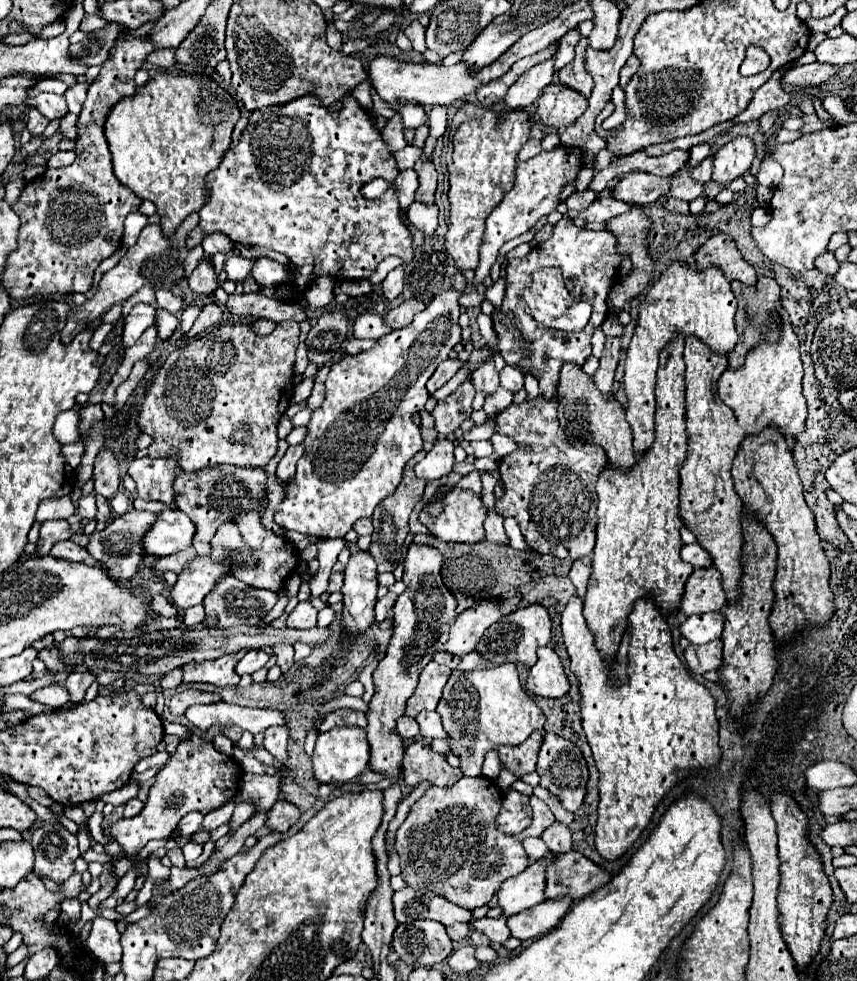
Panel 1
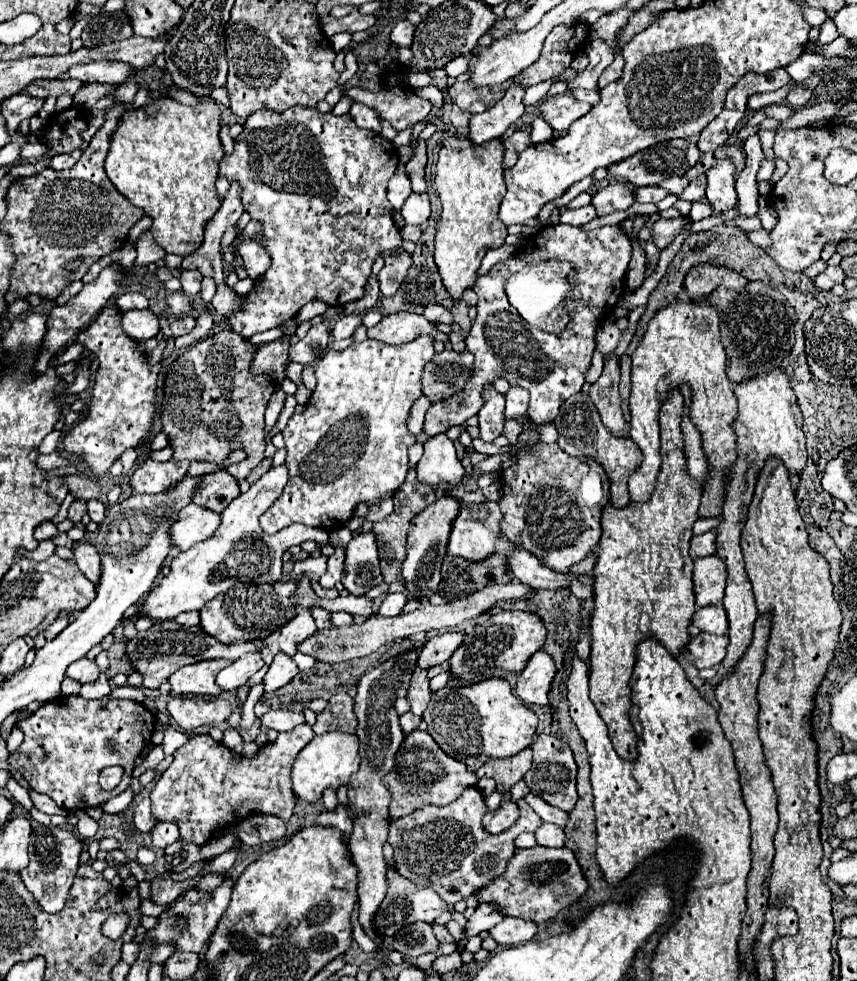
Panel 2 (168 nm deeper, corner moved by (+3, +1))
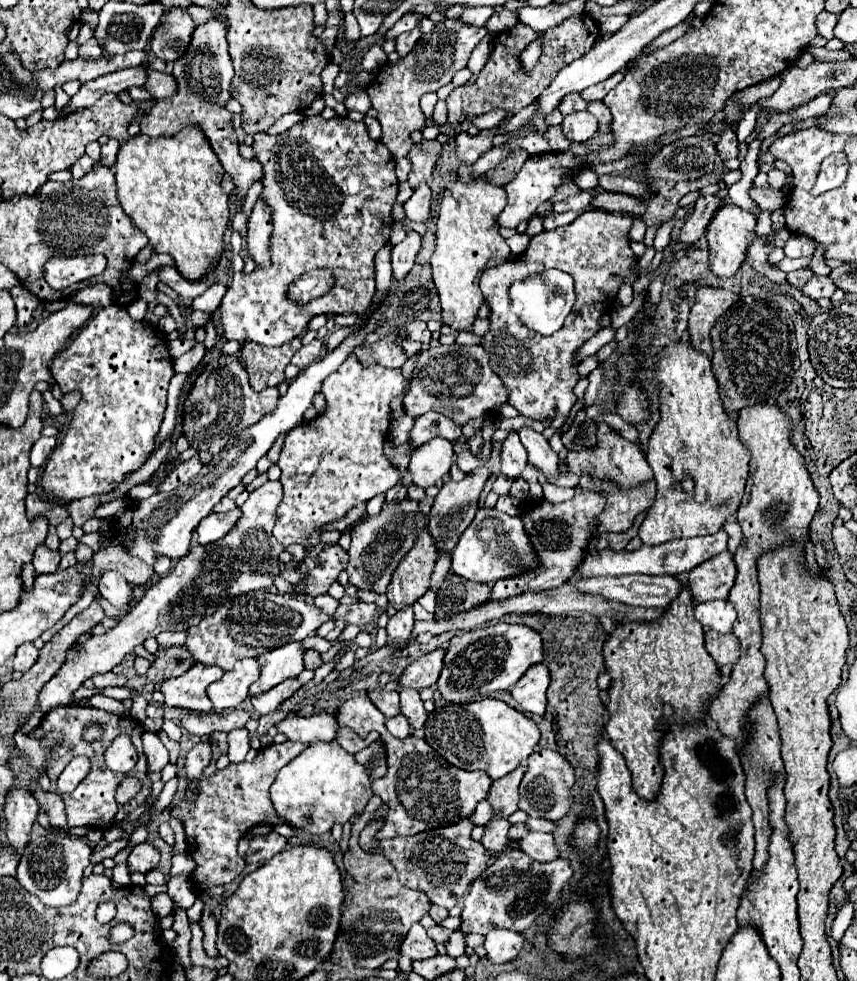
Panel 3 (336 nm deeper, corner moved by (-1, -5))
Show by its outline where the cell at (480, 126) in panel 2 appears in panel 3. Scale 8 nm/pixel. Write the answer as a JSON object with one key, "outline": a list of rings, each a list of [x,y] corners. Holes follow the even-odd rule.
{"outline":[[[480,130],[476,136],[470,136],[468,132],[460,132],[454,140],[458,158],[464,160],[466,164],[474,164],[484,152],[490,150],[490,132],[494,134],[494,130]]]}

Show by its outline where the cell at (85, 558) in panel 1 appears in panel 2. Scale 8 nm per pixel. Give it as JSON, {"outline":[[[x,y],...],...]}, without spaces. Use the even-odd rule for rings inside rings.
{"outline":[[[80,542],[76,548],[74,548],[74,560],[78,564],[78,568],[82,570],[82,574],[92,580],[94,584],[100,582],[100,554],[96,552],[96,548],[92,544],[86,544],[86,542]]]}

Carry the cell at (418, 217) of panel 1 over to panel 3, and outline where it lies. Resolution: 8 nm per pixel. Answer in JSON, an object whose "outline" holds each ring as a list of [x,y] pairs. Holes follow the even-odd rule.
{"outline":[[[420,184],[412,198],[404,204],[404,212],[406,212],[406,220],[408,222],[426,222],[430,218],[430,186],[428,184]]]}

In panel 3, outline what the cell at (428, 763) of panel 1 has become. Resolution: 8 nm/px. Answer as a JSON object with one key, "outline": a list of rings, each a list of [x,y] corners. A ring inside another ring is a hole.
{"outline":[[[384,732],[384,744],[388,750],[388,772],[384,778],[372,782],[372,790],[388,804],[390,810],[384,818],[384,826],[376,832],[372,842],[394,836],[410,836],[462,820],[474,812],[476,804],[486,798],[492,786],[492,780],[482,770],[468,772],[444,762],[444,758],[440,758],[440,754],[436,754],[424,738],[408,736],[398,740]]]}

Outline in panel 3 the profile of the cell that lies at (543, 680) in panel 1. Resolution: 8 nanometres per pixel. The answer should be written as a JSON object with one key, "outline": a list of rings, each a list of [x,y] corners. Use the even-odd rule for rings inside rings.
{"outline":[[[536,664],[514,684],[512,696],[530,714],[542,716],[546,712],[546,690],[548,690],[548,666]]]}

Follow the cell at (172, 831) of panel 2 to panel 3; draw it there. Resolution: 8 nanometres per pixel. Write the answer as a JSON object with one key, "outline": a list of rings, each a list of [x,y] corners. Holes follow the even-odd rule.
{"outline":[[[140,842],[132,848],[130,856],[128,856],[128,868],[130,872],[138,870],[142,874],[150,872],[152,868],[156,868],[160,862],[160,850],[156,846],[152,846],[150,842]]]}

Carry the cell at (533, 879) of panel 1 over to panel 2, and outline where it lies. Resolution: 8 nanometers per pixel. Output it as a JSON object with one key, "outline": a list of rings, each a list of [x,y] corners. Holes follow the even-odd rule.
{"outline":[[[482,904],[476,908],[474,916],[468,918],[466,922],[466,928],[464,928],[464,936],[462,940],[456,942],[458,950],[462,952],[466,942],[472,938],[472,936],[478,936],[482,930],[490,930],[492,926],[496,926],[500,920],[504,920],[504,916],[500,916],[500,912],[496,912],[496,908],[492,908],[492,904]]]}

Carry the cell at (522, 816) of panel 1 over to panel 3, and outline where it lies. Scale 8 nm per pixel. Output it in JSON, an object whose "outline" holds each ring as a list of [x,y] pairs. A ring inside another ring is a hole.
{"outline":[[[492,818],[486,824],[486,832],[484,832],[484,836],[482,836],[480,842],[484,844],[484,848],[500,854],[506,848],[506,844],[508,844],[508,838],[506,838],[508,836],[508,828],[510,828],[508,820],[504,820],[504,818]]]}

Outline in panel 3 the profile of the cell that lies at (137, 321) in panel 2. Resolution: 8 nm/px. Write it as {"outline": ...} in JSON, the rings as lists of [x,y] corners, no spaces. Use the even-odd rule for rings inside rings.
{"outline":[[[134,300],[130,306],[126,306],[126,310],[128,310],[128,314],[130,314],[130,318],[132,320],[144,320],[144,316],[146,316],[146,302],[144,300]]]}

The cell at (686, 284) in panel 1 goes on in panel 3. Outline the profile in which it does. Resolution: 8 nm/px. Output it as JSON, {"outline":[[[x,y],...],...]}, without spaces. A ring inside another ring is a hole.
{"outline":[[[686,338],[672,342],[656,354],[654,376],[660,394],[660,422],[648,440],[646,460],[654,470],[656,498],[638,528],[640,540],[652,546],[674,538],[716,534],[740,506],[750,462],[750,450],[740,440],[736,420],[724,410],[708,354],[696,350]],[[684,474],[694,478],[694,494],[682,494],[678,484]]]}

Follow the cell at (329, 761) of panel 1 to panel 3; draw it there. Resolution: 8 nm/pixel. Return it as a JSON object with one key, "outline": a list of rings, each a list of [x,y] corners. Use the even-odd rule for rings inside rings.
{"outline":[[[316,742],[316,746],[308,746],[298,758],[294,758],[294,762],[286,764],[278,772],[278,778],[274,780],[274,784],[270,788],[270,798],[272,798],[276,812],[280,816],[284,816],[290,826],[300,830],[302,834],[312,834],[312,836],[328,832],[338,822],[340,824],[348,822],[356,812],[364,810],[364,806],[372,798],[372,794],[374,792],[370,788],[370,778],[368,778],[364,766],[360,766],[356,762],[354,754],[346,752],[338,742],[330,742],[330,744]]]}

